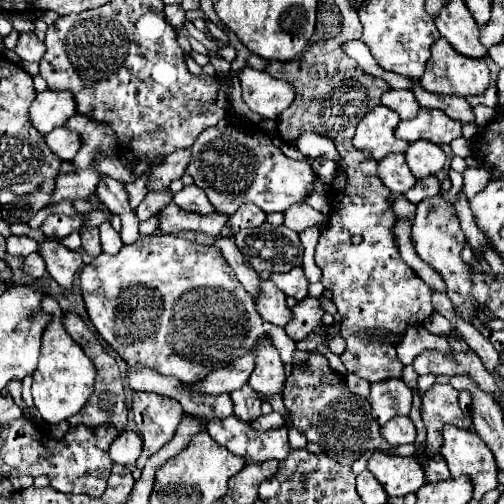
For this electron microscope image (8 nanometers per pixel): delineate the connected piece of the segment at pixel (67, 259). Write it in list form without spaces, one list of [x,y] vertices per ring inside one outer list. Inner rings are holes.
[[[46,238],[42,242],[36,242],[36,252],[44,258],[48,274],[62,286],[70,288],[74,276],[82,268],[82,256],[76,250],[68,250],[54,238]]]

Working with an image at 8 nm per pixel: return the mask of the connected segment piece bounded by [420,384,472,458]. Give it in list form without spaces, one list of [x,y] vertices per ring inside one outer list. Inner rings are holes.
[[[432,384],[422,398],[422,422],[428,430],[426,456],[436,456],[442,446],[442,428],[452,424],[456,428],[470,428],[472,418],[458,406],[458,390],[450,384]]]

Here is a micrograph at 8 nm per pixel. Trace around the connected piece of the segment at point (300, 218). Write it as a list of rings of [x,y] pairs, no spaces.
[[[294,204],[290,206],[286,212],[284,212],[286,220],[284,220],[284,226],[292,228],[294,232],[304,232],[306,228],[312,228],[316,226],[318,230],[326,228],[328,226],[328,216],[324,216],[322,212],[306,206],[306,204]]]

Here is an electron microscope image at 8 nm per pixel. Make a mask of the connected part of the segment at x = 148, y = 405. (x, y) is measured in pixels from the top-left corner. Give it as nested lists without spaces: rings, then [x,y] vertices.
[[[134,392],[132,412],[136,430],[144,442],[144,450],[136,466],[144,468],[148,456],[172,440],[176,434],[176,424],[180,424],[180,416],[184,416],[184,412],[180,402],[152,392]]]

